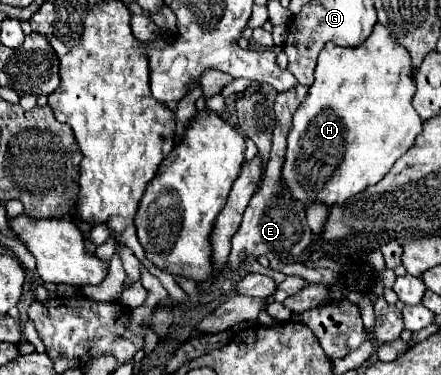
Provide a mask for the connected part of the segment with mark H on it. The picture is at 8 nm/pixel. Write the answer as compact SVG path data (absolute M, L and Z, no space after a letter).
M375 26L371 36L355 48L341 48L329 42L319 54L315 82L293 114L293 126L287 134L287 154L281 182L291 192L293 200L299 200L305 208L311 202L321 202L331 208L345 204L367 186L377 184L391 170L391 166L415 144L415 138L423 128L419 114L411 106L413 94L415 82L411 56L383 26Z

